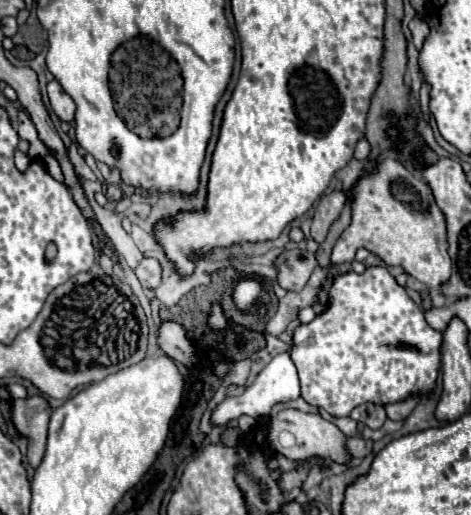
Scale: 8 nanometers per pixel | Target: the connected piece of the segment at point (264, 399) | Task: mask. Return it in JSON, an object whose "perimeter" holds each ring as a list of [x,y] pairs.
{"perimeter":[[[288,352],[284,354],[278,354],[256,378],[256,382],[252,386],[248,386],[244,390],[244,394],[236,396],[236,398],[226,398],[224,402],[220,402],[212,414],[210,414],[210,422],[212,426],[226,426],[228,422],[240,418],[240,416],[252,416],[256,418],[258,422],[266,420],[270,416],[270,408],[276,404],[276,402],[288,402],[288,400],[296,400],[300,396],[300,382],[298,382],[298,374],[296,374],[296,368],[294,368],[294,362],[290,360]]]}

